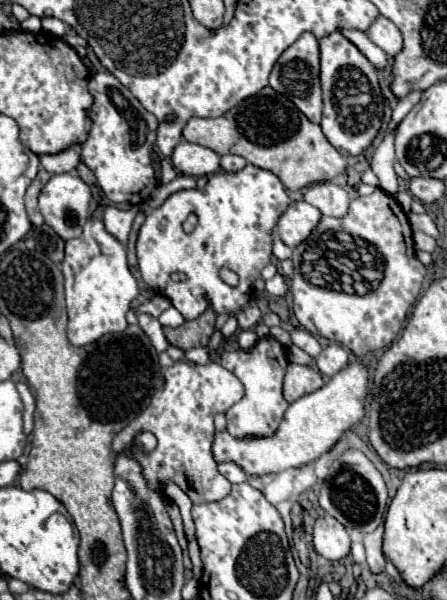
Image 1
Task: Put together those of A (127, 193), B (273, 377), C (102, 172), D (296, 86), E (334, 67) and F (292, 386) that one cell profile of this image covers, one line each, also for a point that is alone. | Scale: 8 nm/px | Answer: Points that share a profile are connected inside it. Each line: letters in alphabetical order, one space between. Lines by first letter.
A C
B
D
E
F

